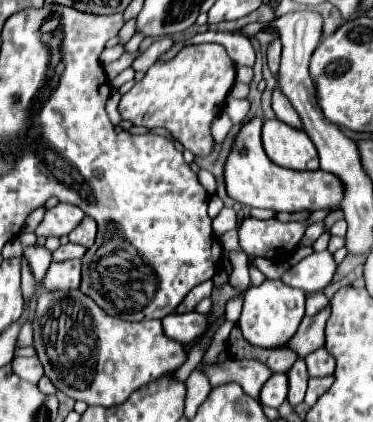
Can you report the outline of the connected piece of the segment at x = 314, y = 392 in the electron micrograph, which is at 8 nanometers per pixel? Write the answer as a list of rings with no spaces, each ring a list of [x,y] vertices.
[[[328,376],[328,378],[310,378],[308,392],[306,392],[306,400],[304,402],[308,406],[314,406],[316,400],[332,386],[332,382],[334,382],[334,376]]]

